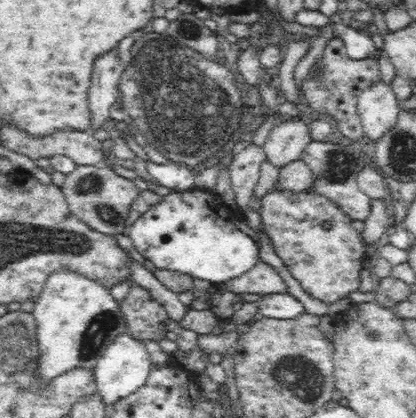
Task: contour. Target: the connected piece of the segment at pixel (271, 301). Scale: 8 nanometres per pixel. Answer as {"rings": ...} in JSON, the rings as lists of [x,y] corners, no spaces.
{"rings":[[[271,293],[257,301],[259,313],[265,318],[296,319],[306,313],[305,306],[293,294]]]}

